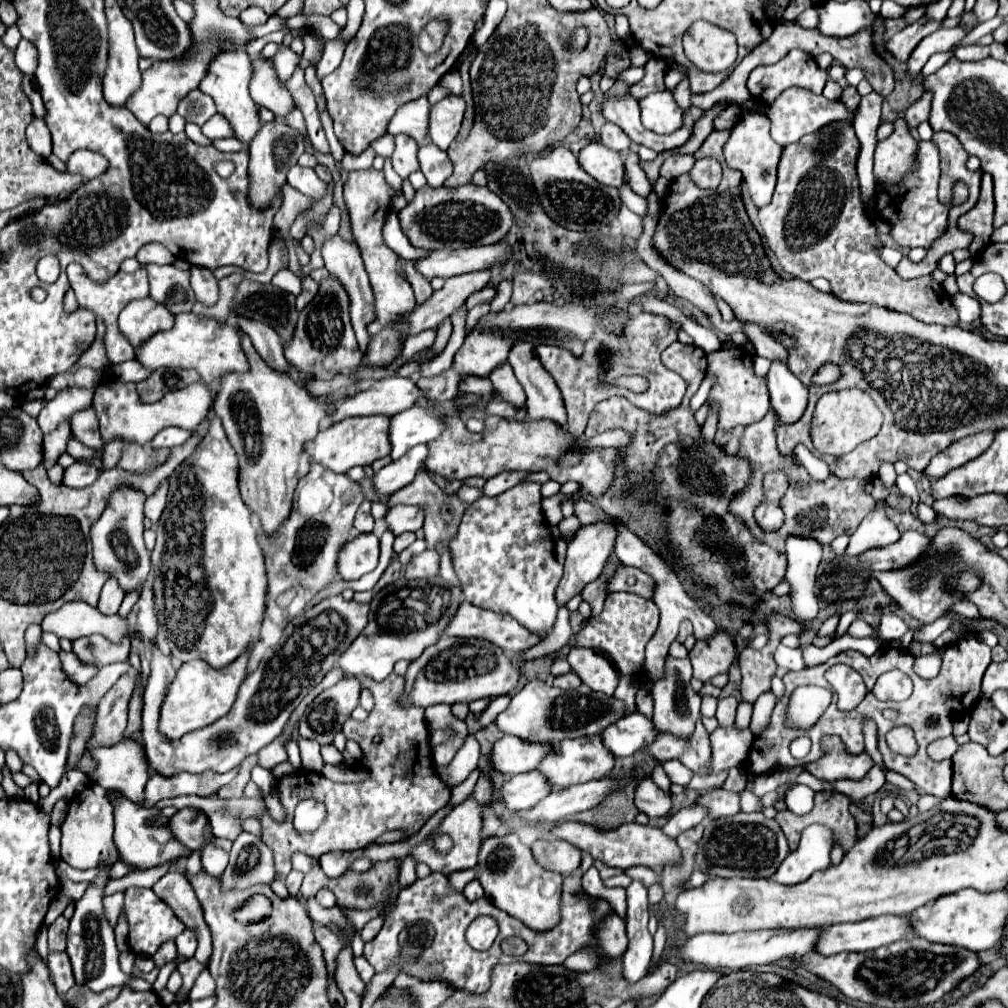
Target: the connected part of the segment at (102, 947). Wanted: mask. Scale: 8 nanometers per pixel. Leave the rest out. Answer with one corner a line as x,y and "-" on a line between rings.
112,863
98,865
100,873
90,881
90,887
82,895
82,899
76,901
76,909
70,919
70,929
68,929
66,953
70,955
76,983
88,985
92,991
102,991
112,985
126,985
128,981
136,979
134,975
122,973
122,969
118,967
118,949
116,949
116,941
114,941
114,929
110,927
108,919
104,917
102,899
104,899
104,887
112,879
110,869
112,869

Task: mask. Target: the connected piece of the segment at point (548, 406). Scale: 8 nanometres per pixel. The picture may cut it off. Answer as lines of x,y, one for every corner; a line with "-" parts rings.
516,341
510,349
508,363
512,365
516,379
526,391
528,417
532,421
548,419
558,427
566,427
566,409
562,395
554,379
544,371
542,363
534,353
534,345
526,341

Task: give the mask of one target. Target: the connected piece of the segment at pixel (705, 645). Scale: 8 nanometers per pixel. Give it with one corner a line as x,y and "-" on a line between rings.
718,631
714,639
696,641
694,649
690,651
694,677
706,683
714,675
728,671
736,659
736,653
736,641
726,631

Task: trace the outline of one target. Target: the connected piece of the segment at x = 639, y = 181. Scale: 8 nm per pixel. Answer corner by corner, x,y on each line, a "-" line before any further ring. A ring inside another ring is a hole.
632,151
626,155
624,161
624,169
626,169
626,177
630,181
630,187
640,195
640,197
648,197
650,193
650,181
646,177
646,173
640,167
640,157

